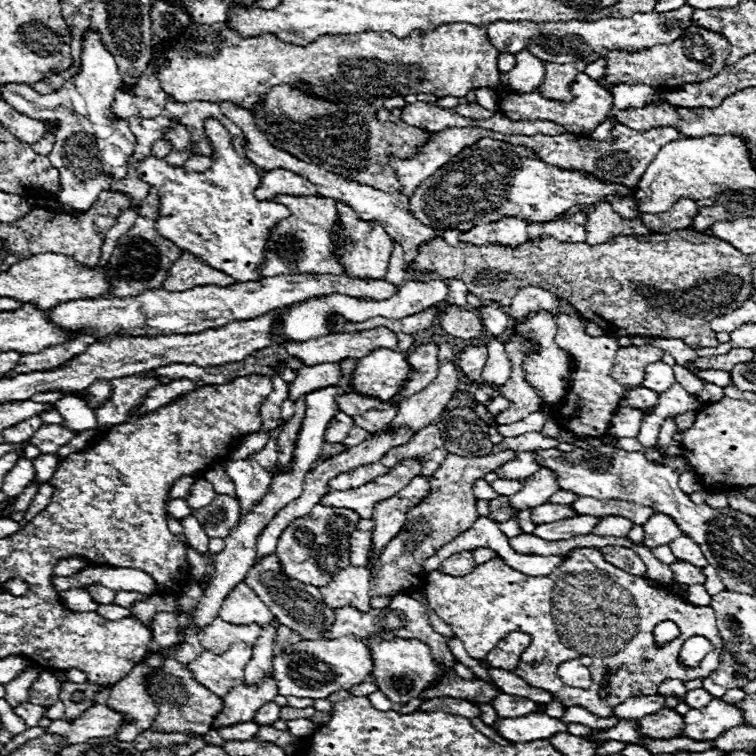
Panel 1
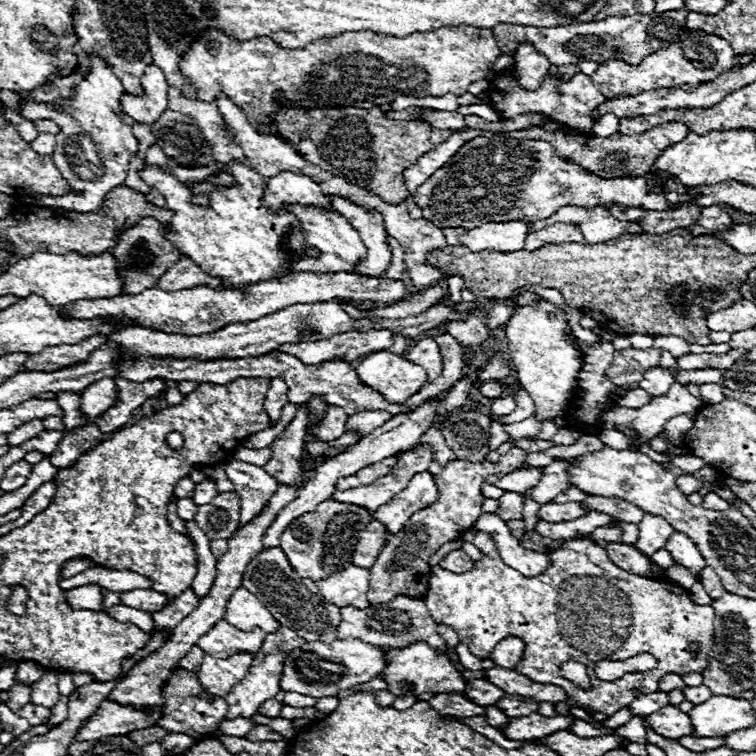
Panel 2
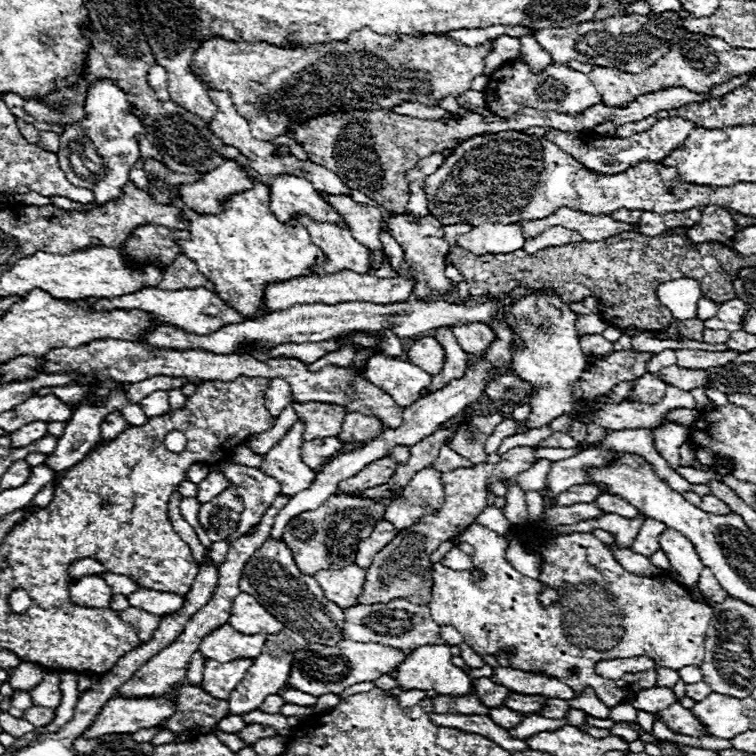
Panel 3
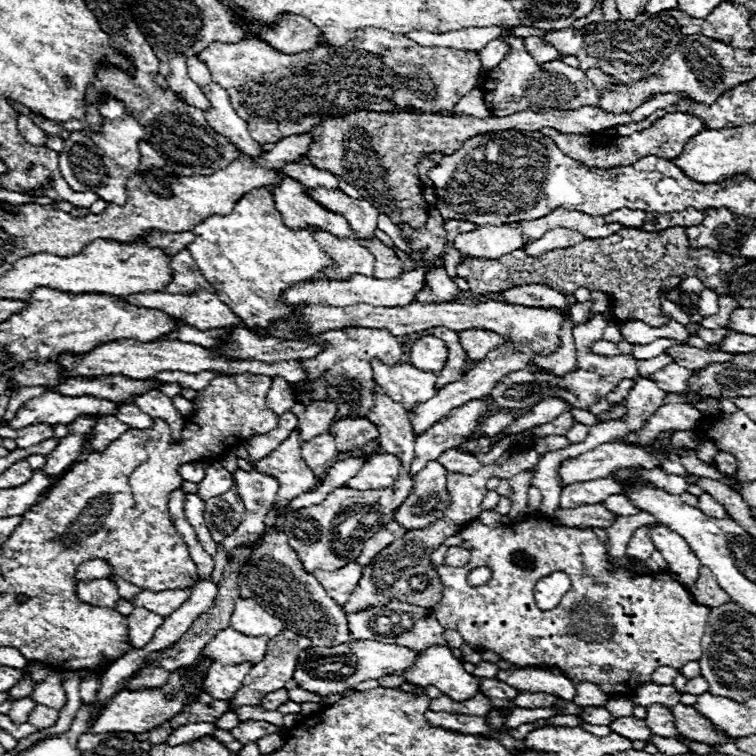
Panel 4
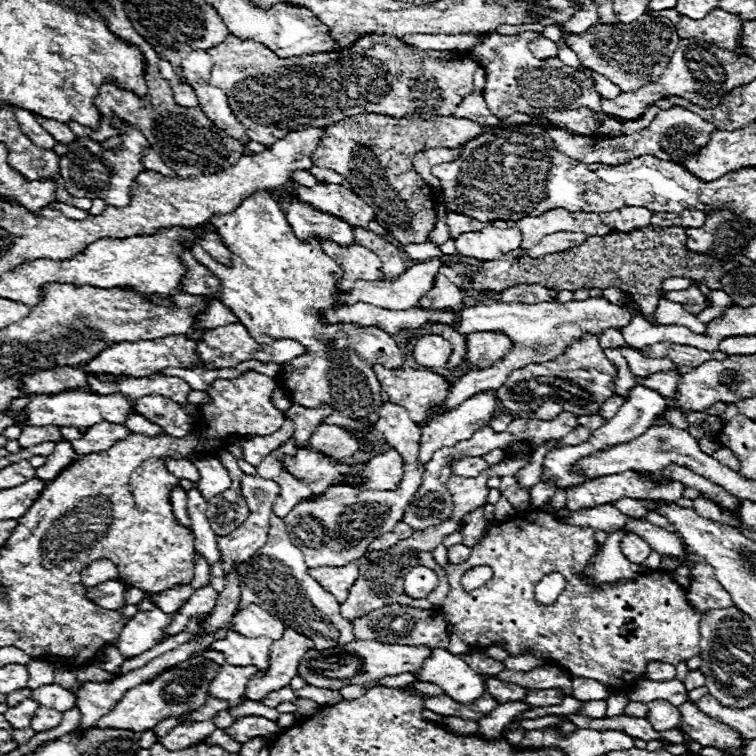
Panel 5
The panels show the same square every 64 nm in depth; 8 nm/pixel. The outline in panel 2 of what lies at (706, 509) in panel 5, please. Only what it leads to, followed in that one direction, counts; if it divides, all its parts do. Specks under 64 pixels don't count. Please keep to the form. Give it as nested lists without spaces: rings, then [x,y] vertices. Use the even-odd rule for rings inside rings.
[[[710,492],[703,497],[702,506],[708,510],[728,510],[728,502],[724,502],[720,496],[714,492]]]

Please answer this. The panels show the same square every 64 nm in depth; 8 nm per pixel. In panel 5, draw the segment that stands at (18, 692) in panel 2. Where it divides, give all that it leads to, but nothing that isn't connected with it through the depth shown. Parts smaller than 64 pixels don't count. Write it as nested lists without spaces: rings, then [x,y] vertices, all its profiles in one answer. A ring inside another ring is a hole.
[[[24,700],[18,706],[6,710],[4,716],[6,716],[6,720],[10,722],[10,726],[14,730],[22,730],[22,728],[28,728],[30,726],[32,716],[34,716],[36,710],[38,710],[38,704],[34,700]]]

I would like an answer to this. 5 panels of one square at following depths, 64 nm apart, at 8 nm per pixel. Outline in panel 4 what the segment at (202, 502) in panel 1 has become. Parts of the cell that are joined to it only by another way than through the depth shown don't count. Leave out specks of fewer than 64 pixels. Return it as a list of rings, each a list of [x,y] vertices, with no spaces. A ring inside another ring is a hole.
[[[216,460],[204,462],[204,480],[198,484],[200,498],[208,500],[214,496],[220,496],[220,494],[228,492],[232,486],[234,486],[232,476],[226,468],[222,468],[220,462],[216,462]]]

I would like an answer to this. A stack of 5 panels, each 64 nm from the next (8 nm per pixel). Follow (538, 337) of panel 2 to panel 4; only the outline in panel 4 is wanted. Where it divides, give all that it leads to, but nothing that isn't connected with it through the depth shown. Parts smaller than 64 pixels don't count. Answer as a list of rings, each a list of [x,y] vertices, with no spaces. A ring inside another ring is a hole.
[[[526,284],[526,286],[514,286],[510,290],[504,290],[506,302],[520,302],[520,306],[556,306],[564,308],[568,302],[564,296],[544,284]],[[564,320],[564,326],[560,330],[562,334],[562,346],[556,354],[550,354],[546,358],[534,358],[530,364],[538,366],[542,370],[550,370],[556,374],[564,374],[576,368],[576,350],[574,350],[574,338],[572,338],[572,322]],[[544,398],[542,402],[538,402],[536,408],[532,408],[526,416],[518,418],[502,434],[506,434],[506,432],[522,432],[526,428],[538,426],[538,424],[544,424],[544,422],[552,422],[556,416],[560,416],[566,410],[570,410],[570,408],[568,408],[568,404],[564,400],[560,400],[560,398]]]

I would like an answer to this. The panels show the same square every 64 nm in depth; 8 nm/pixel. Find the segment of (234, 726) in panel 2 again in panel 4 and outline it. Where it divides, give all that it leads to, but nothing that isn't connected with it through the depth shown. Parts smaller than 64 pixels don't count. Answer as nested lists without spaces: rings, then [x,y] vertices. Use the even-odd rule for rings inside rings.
[[[228,710],[228,712],[224,712],[214,724],[216,724],[216,728],[222,728],[222,730],[232,730],[234,726],[238,726],[238,716],[232,712],[232,710]]]

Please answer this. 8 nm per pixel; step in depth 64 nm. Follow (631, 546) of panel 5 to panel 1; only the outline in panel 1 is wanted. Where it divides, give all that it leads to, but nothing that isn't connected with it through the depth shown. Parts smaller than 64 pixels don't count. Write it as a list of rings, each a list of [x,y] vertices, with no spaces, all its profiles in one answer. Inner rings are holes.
[[[666,514],[650,516],[650,520],[644,522],[642,528],[644,528],[642,546],[646,546],[648,550],[654,550],[656,546],[668,544],[682,534],[682,530],[676,526],[676,522],[672,518],[668,518]]]

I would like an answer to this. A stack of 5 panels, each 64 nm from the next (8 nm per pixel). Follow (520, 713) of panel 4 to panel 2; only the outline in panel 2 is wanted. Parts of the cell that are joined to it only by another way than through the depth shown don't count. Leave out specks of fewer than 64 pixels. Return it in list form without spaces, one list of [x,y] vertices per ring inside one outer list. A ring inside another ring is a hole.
[[[488,706],[488,714],[484,714],[486,716],[486,720],[488,720],[488,724],[492,724],[492,726],[496,726],[496,728],[504,728],[504,726],[508,726],[510,724],[510,716],[506,716],[498,706]]]

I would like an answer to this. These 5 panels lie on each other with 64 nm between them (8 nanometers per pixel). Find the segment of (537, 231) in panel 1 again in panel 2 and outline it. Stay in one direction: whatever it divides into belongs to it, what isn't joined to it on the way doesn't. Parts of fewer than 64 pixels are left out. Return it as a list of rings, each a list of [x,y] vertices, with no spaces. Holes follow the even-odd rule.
[[[552,224],[536,234],[526,236],[526,250],[538,250],[544,244],[566,244],[566,242],[584,242],[578,226],[568,224]]]

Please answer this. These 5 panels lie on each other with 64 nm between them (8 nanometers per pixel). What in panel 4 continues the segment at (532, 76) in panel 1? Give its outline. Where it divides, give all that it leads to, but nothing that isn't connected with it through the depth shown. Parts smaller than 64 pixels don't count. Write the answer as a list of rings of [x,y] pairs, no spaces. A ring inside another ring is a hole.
[[[528,36],[524,44],[526,44],[528,54],[530,54],[538,64],[542,64],[542,62],[550,62],[550,60],[558,58],[558,50],[554,50],[552,44],[544,42],[540,36]]]

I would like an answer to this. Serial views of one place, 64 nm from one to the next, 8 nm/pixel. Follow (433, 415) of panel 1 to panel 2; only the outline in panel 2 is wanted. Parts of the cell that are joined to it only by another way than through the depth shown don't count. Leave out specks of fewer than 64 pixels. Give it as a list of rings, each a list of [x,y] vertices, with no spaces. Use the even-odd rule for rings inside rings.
[[[444,332],[442,336],[436,336],[436,342],[438,342],[440,352],[442,352],[442,374],[432,384],[422,386],[420,392],[416,392],[402,406],[402,412],[408,412],[408,410],[416,408],[420,402],[424,402],[428,398],[444,394],[456,380],[460,380],[464,376],[464,366],[466,366],[464,348],[452,336],[448,336],[448,332]]]

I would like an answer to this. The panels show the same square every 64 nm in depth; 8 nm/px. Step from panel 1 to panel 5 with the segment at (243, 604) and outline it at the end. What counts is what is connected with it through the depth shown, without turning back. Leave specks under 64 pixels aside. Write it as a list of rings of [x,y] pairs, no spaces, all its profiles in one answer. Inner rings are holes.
[[[248,606],[234,616],[234,632],[244,634],[246,638],[268,636],[270,640],[278,640],[280,634],[284,634],[284,624],[260,606]]]

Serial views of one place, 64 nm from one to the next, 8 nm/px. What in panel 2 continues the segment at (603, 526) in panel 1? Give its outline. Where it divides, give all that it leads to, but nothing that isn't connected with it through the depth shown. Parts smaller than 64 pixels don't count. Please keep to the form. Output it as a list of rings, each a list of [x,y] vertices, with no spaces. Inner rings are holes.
[[[604,526],[604,528],[596,528],[590,538],[600,540],[600,542],[620,542],[622,530],[618,526]]]

